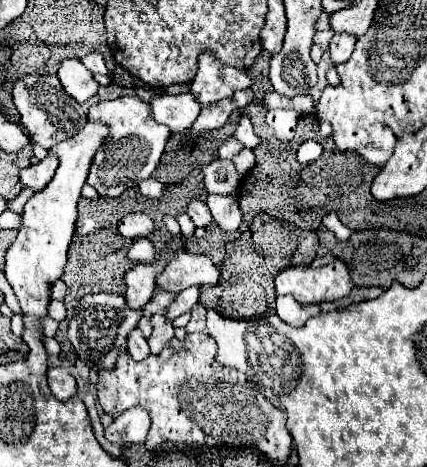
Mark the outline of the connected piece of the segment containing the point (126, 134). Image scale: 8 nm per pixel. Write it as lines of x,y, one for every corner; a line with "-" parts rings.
119,97
113,101
99,101
89,109
87,117
89,121
95,119
109,127
109,141
97,149
91,161
89,177
87,177
87,183
93,189
97,189
99,195
119,197
125,189
131,189
133,185
151,177
151,173
159,165
159,157
163,153
163,147
171,131
151,119
151,113
145,101
137,97

